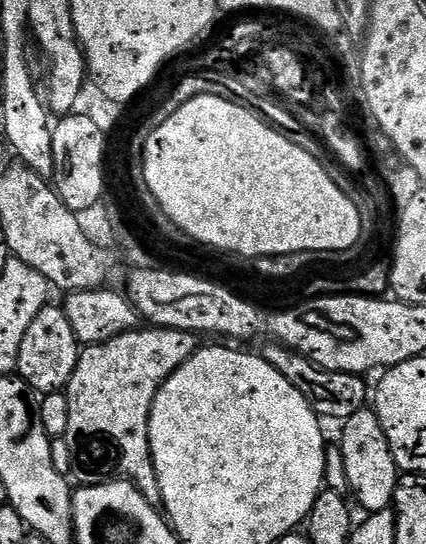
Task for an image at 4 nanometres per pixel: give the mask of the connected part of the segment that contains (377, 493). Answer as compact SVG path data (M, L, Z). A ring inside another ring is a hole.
M370 407L363 408L348 420L342 421L341 428L343 428L341 447L345 458L345 474L349 478L353 496L359 499L360 506L367 514L391 508L395 498L395 483L399 481L401 473L395 467L395 459L389 450L385 430L381 430L377 414Z

